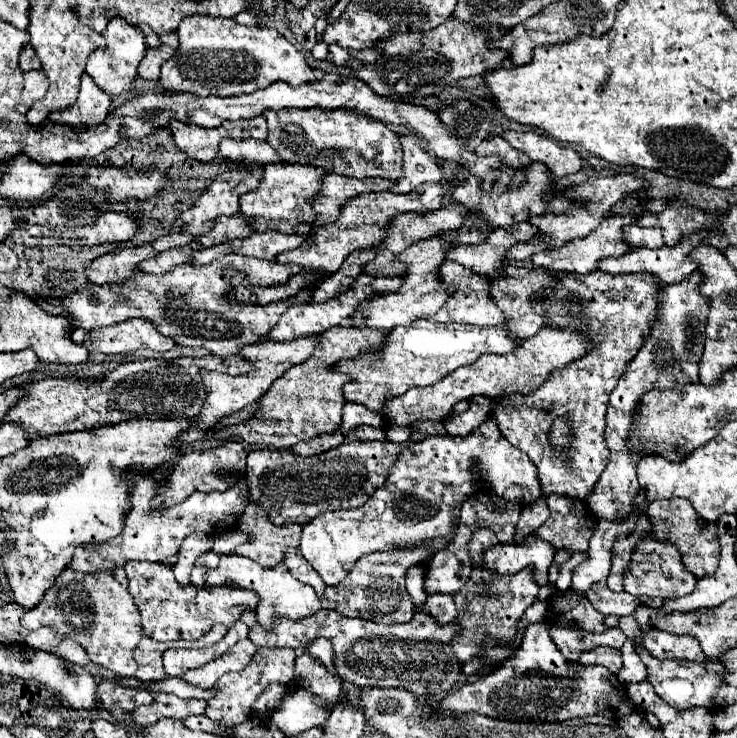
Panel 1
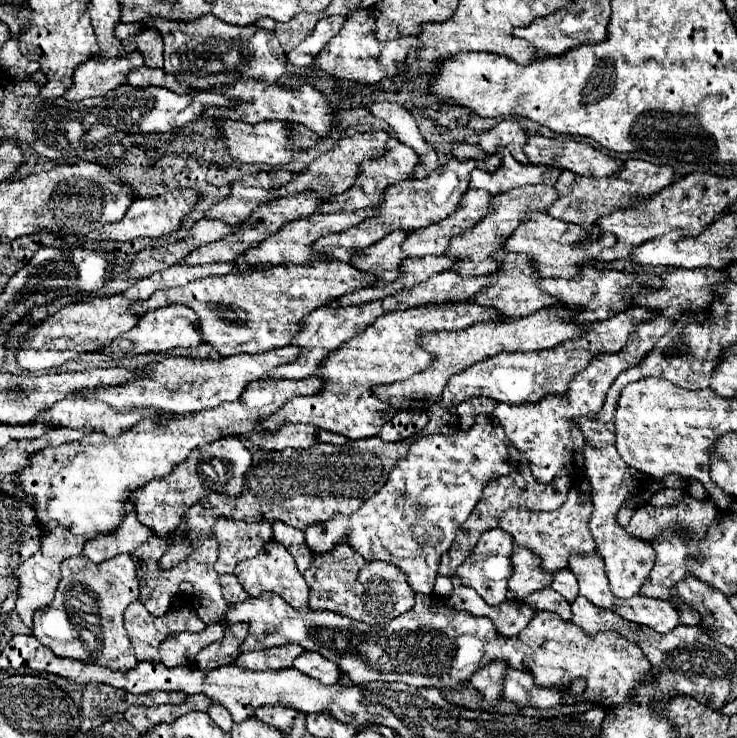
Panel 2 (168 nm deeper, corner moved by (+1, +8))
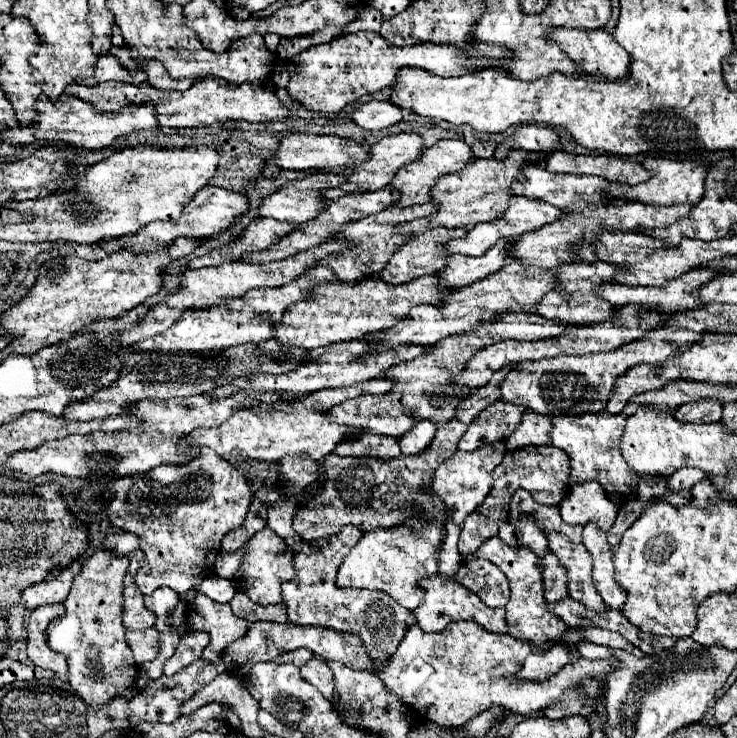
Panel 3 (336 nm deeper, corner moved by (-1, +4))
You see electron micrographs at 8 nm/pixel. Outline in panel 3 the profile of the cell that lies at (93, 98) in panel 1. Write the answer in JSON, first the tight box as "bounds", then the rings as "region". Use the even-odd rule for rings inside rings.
{"bounds":[96,54,146,84],"region":[[[100,54],[98,64],[96,64],[96,80],[98,82],[108,82],[108,80],[122,80],[126,84],[142,84],[146,82],[144,72],[130,72],[126,70],[118,58],[112,54]]]}

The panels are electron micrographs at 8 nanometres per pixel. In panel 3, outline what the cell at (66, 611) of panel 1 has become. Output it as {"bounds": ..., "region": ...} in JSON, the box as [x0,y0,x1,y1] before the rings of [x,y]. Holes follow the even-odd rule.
{"bounds":[46,550,138,710],"region":[[[106,550],[94,552],[84,560],[82,572],[72,582],[72,590],[64,602],[66,614],[50,622],[46,630],[48,646],[68,658],[72,690],[94,710],[116,696],[126,700],[134,696],[138,666],[126,646],[126,628],[122,624],[122,580],[126,570],[126,556],[112,556],[112,552]]]}

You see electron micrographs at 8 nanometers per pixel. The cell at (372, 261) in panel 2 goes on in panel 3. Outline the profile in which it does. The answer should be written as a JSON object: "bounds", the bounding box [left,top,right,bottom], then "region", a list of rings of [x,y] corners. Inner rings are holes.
{"bounds":[382,228,468,284],"region":[[[432,228],[419,236],[411,235],[406,244],[398,252],[394,252],[390,264],[386,264],[382,280],[392,284],[406,284],[418,277],[442,270],[446,266],[446,258],[450,256],[444,240],[460,238],[466,234],[468,228]]]}

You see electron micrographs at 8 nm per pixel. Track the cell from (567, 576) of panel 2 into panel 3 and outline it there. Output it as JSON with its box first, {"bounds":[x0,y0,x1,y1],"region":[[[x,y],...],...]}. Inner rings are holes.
{"bounds":[542,552,566,602],"region":[[[546,552],[542,558],[542,584],[544,584],[544,598],[548,602],[566,598],[566,570],[560,568],[562,564],[552,552]]]}

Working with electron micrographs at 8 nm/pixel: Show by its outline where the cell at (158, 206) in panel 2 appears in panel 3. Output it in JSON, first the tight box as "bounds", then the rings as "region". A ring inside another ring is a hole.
{"bounds":[178,186,250,236],"region":[[[206,186],[184,208],[178,218],[178,230],[190,236],[214,236],[246,216],[248,208],[250,204],[244,192]]]}

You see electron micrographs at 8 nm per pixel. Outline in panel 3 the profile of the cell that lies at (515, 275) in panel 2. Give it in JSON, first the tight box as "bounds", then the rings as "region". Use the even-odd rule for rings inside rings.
{"bounds":[536,262,618,324],"region":[[[596,262],[592,266],[588,266],[588,264],[560,264],[558,276],[564,284],[564,290],[572,292],[572,300],[564,300],[560,292],[552,290],[536,306],[536,312],[544,318],[552,318],[552,320],[556,318],[556,320],[564,320],[570,324],[594,324],[594,322],[614,320],[618,308],[614,304],[610,304],[608,300],[598,298],[596,290],[602,284],[614,284],[616,272],[618,272],[618,268],[614,268],[614,264],[602,264],[602,262]]]}

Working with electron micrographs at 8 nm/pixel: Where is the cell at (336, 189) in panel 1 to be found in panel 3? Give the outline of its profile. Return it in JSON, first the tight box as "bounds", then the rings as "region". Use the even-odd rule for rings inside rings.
{"bounds":[394,140,476,206],"region":[[[440,140],[432,148],[426,148],[422,160],[400,168],[398,174],[394,176],[394,188],[398,188],[402,192],[402,198],[398,202],[394,202],[394,206],[414,206],[414,204],[430,202],[432,188],[436,186],[440,176],[460,172],[466,164],[470,164],[474,160],[476,160],[476,156],[474,156],[472,148],[468,144],[464,144],[462,140]]]}

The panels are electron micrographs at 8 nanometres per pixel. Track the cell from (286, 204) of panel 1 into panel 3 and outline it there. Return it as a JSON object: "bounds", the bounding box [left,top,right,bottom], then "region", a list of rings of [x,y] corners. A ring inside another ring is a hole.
{"bounds":[326,132,426,198],"region":[[[408,132],[408,134],[394,134],[394,136],[386,136],[382,138],[378,144],[374,144],[372,148],[372,156],[368,162],[364,162],[362,166],[354,168],[354,172],[348,176],[348,184],[344,182],[340,188],[334,188],[334,190],[328,190],[326,196],[328,198],[340,198],[344,194],[350,194],[350,192],[376,192],[384,186],[390,184],[390,180],[396,176],[398,168],[406,166],[406,164],[412,164],[414,160],[420,160],[422,152],[426,150],[424,146],[424,140],[414,134],[414,132]]]}

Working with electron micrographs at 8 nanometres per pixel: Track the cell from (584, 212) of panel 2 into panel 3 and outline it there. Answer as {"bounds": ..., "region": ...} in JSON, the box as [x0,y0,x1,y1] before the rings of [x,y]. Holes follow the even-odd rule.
{"bounds":[610,158,708,206],"region":[[[646,158],[642,162],[644,168],[652,172],[652,178],[648,182],[642,182],[638,186],[628,184],[610,184],[610,192],[614,196],[622,196],[626,200],[636,200],[640,204],[652,204],[652,206],[670,206],[670,204],[696,204],[704,196],[704,180],[708,166],[704,162],[678,162],[678,160],[664,160],[664,158]]]}

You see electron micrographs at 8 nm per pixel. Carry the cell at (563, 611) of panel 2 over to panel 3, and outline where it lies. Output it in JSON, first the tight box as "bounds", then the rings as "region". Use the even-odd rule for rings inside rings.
{"bounds":[472,536,568,644],"region":[[[498,536],[486,540],[484,546],[480,546],[472,558],[486,558],[492,564],[496,564],[508,578],[510,584],[510,600],[506,604],[506,626],[508,634],[514,636],[516,640],[526,640],[530,644],[544,644],[544,642],[556,642],[562,632],[568,630],[562,620],[552,616],[546,606],[544,606],[544,590],[542,590],[542,578],[530,576],[530,572],[540,572],[538,570],[538,558],[530,552],[530,548],[512,548],[506,542],[502,542]]]}

